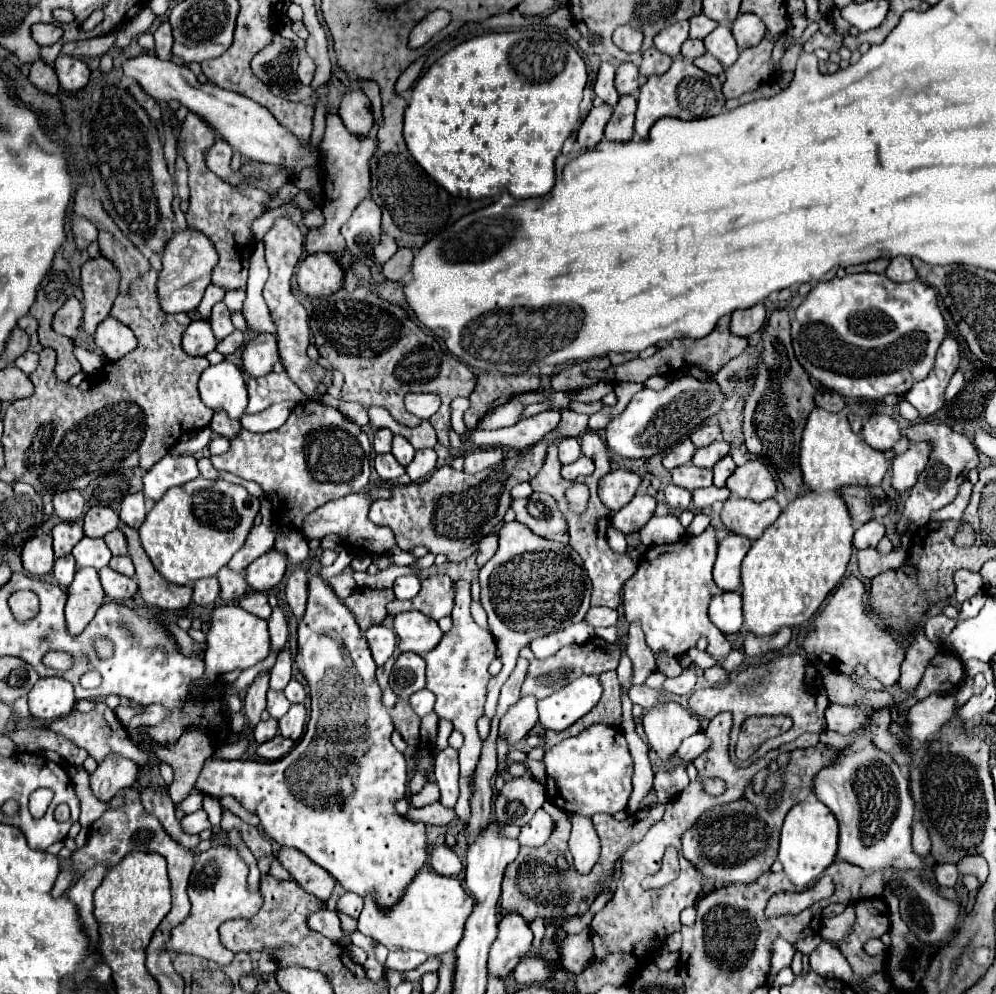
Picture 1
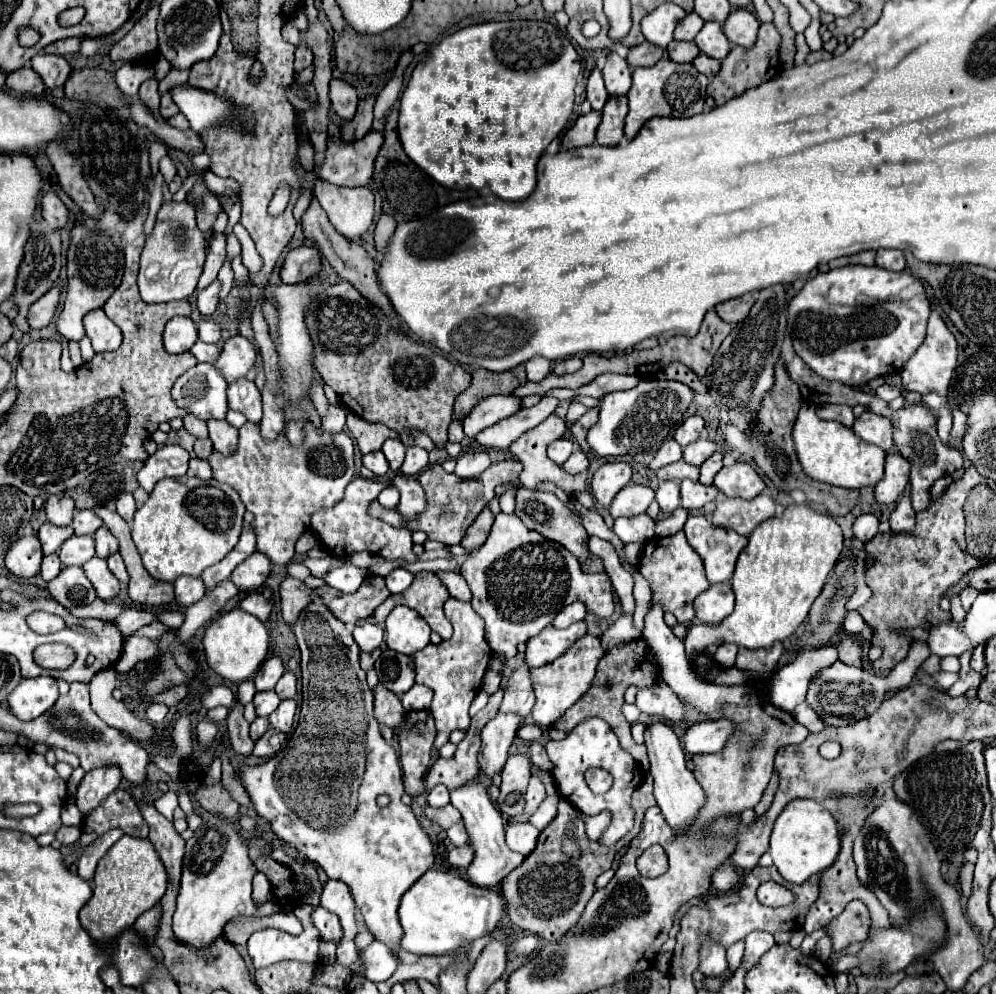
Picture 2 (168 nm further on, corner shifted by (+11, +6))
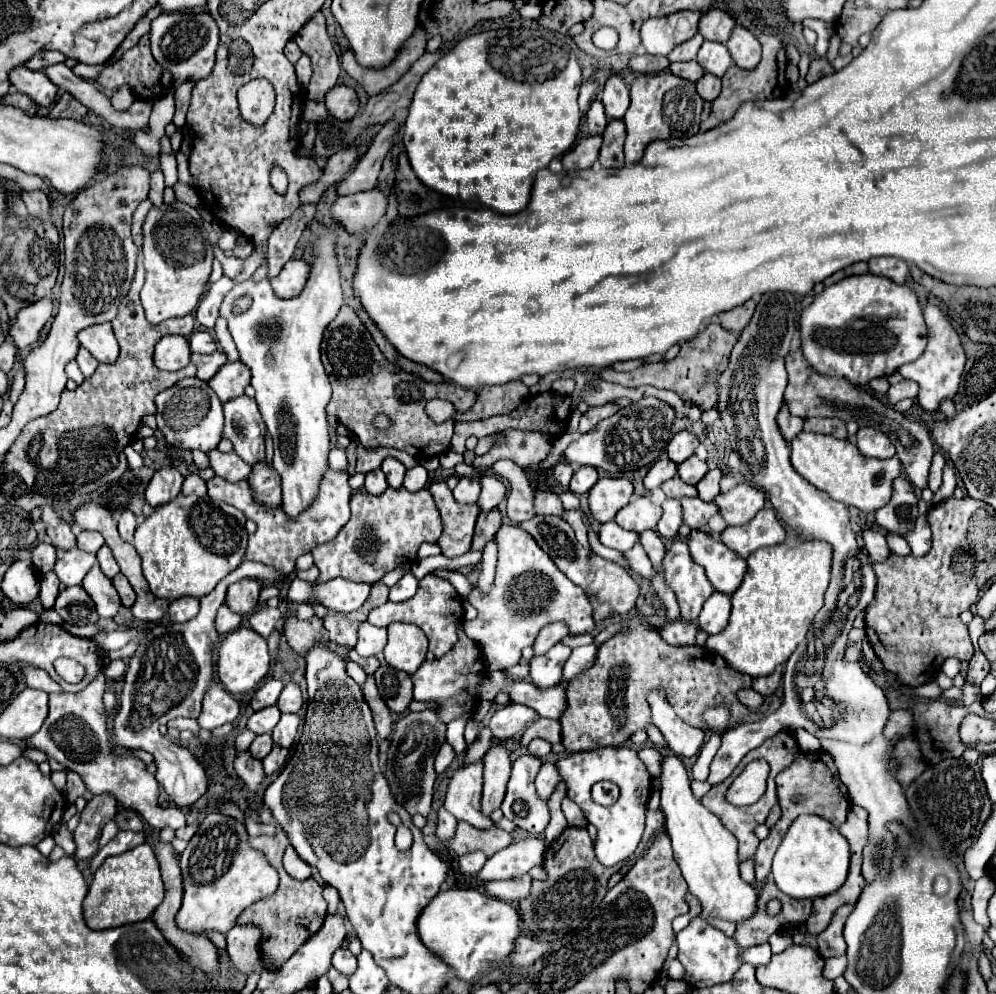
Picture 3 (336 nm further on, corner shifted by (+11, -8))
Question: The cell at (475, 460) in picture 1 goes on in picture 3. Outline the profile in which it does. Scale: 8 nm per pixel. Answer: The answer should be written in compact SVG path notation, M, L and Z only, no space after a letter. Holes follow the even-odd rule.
M460 477L458 485L454 487L454 499L458 503L476 503L480 495L480 477L468 479L468 477Z

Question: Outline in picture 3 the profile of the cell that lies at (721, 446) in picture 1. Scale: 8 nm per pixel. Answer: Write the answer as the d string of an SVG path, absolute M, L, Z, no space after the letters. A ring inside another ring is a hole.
M692 455L690 459L686 459L684 463L678 465L678 475L680 475L680 479L686 481L686 483L690 483L690 485L696 485L706 473L708 473L706 461L698 459L696 455Z

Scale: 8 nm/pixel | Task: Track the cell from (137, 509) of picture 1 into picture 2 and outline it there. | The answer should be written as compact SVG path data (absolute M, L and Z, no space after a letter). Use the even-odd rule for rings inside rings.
M122 493L118 499L116 499L116 511L118 515L122 515L126 521L132 521L134 513L136 513L136 503L134 503L134 497L130 493Z

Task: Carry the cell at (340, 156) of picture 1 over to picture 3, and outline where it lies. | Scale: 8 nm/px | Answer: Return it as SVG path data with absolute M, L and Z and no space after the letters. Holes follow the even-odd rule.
M396 119L388 121L380 129L380 133L374 137L370 149L360 157L358 165L336 185L338 195L352 195L352 193L370 191L372 187L376 187L376 179L382 169L382 161L384 161L388 149L392 147L392 135L396 129L398 129Z

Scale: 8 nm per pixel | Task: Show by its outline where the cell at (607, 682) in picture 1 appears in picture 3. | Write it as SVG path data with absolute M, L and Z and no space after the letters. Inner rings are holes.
M632 617L632 619L628 619L628 623L630 623L630 629L622 631L622 633L614 635L612 639L608 639L606 643L602 643L598 647L594 667L590 667L590 671L586 671L586 675L578 677L572 683L572 687L568 687L568 695L566 695L568 707L560 719L562 745L566 747L566 751L574 753L574 751L586 751L586 749L606 747L606 745L624 745L636 729L644 729L650 723L650 707L646 701L648 687L662 687L666 691L668 703L672 707L676 707L678 715L692 715L692 725L700 727L700 729L706 729L704 723L700 721L700 713L704 707L710 707L710 705L720 705L720 703L728 705L732 711L732 717L730 717L732 723L742 723L750 717L750 711L736 699L738 689L750 687L750 683L752 683L750 675L742 675L742 673L734 671L732 667L728 667L728 663L718 653L714 653L706 647L700 647L700 645L672 647L672 645L664 643L660 633L648 621L644 621L640 617ZM584 709L594 709L594 713L590 715Z

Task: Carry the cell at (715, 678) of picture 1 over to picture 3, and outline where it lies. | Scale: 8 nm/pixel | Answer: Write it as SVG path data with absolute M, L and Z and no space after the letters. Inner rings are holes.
M742 689L742 691L738 691L738 701L742 705L746 705L748 709L758 709L762 705L764 697L760 693L756 693L754 689Z

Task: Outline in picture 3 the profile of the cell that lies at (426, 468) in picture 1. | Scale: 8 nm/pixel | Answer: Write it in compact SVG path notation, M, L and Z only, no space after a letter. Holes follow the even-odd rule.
M416 465L412 469L406 471L406 477L404 477L404 487L408 491L420 491L428 485L428 471L422 467L422 465Z

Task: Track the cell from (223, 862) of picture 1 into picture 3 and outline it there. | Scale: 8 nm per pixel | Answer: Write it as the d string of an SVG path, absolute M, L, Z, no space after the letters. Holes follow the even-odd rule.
M208 813L198 825L196 835L180 855L184 901L176 915L178 929L192 935L208 935L210 931L226 935L246 907L278 889L278 873L260 851L248 847L246 839L244 825L222 813Z

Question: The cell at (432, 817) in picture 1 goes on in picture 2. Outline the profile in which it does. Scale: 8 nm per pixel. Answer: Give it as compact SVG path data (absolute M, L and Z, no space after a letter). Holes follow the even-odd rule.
M446 805L442 809L432 809L432 807L426 807L426 817L432 821L432 823L438 823L442 829L450 829L454 823L460 821L460 813L456 807L452 805Z

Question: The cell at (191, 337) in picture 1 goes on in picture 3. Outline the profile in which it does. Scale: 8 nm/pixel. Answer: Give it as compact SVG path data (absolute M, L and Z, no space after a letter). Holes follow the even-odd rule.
M166 335L156 343L154 361L158 369L178 371L190 363L190 345L182 335Z

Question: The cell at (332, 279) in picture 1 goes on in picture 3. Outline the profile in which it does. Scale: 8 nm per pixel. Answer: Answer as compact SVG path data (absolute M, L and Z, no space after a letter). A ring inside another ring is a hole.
M290 259L280 271L280 275L274 277L270 283L278 297L290 299L304 289L308 277L310 277L310 263L306 263L304 259Z

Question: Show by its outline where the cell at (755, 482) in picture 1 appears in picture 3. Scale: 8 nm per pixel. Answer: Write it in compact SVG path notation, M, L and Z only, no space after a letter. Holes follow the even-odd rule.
M738 483L728 493L716 495L714 503L728 525L744 525L764 507L764 499L766 497L760 489L748 483Z

